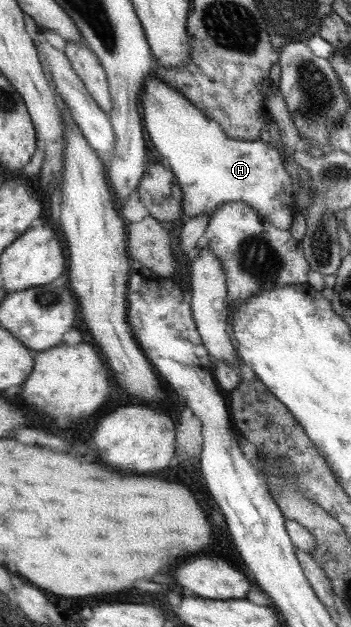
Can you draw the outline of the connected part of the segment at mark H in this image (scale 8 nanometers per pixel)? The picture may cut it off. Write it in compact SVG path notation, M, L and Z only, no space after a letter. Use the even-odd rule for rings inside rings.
M154 76L146 77L142 85L142 107L143 126L150 134L153 147L162 155L164 163L171 168L171 172L182 186L182 192L185 194L182 208L189 218L211 216L222 205L242 201L279 229L290 229L294 223L295 193L292 179L283 167L283 155L277 149L263 143L263 139L243 141L231 138L213 118L199 110L184 94Z

